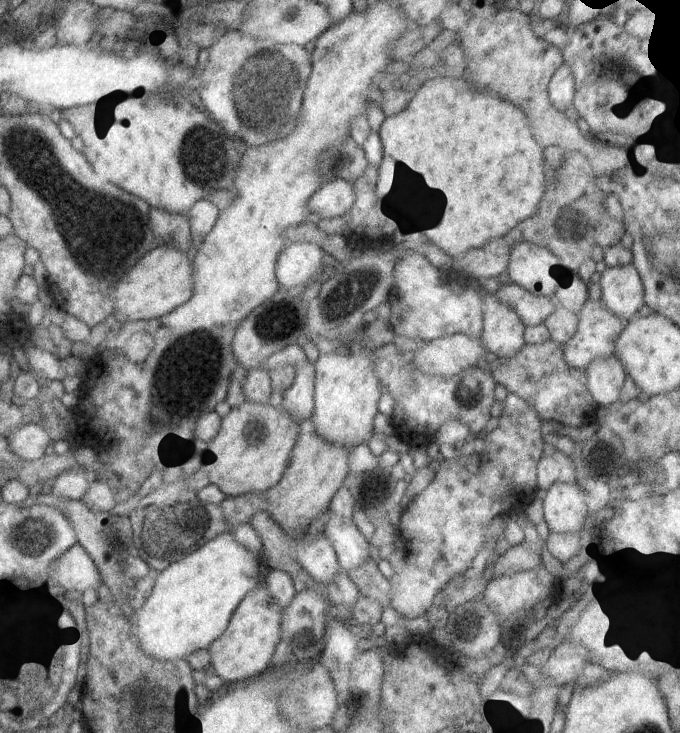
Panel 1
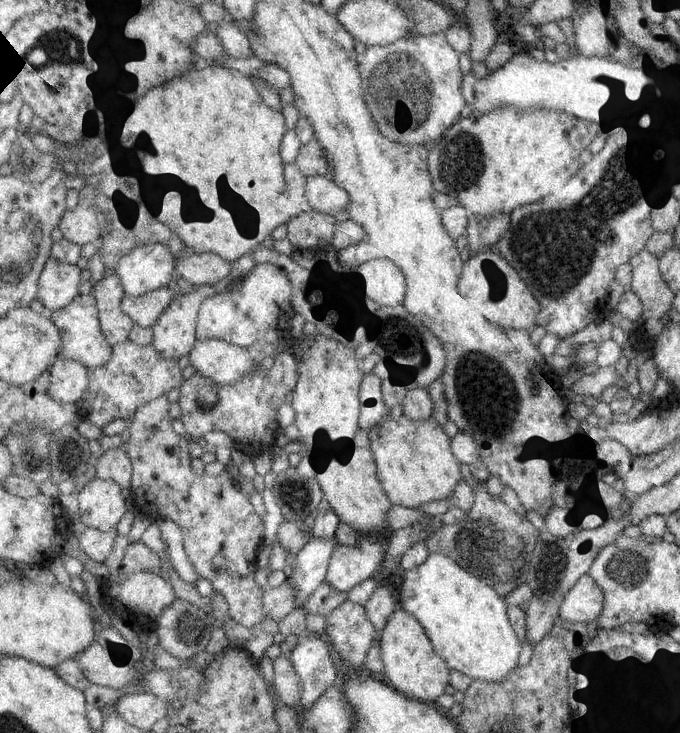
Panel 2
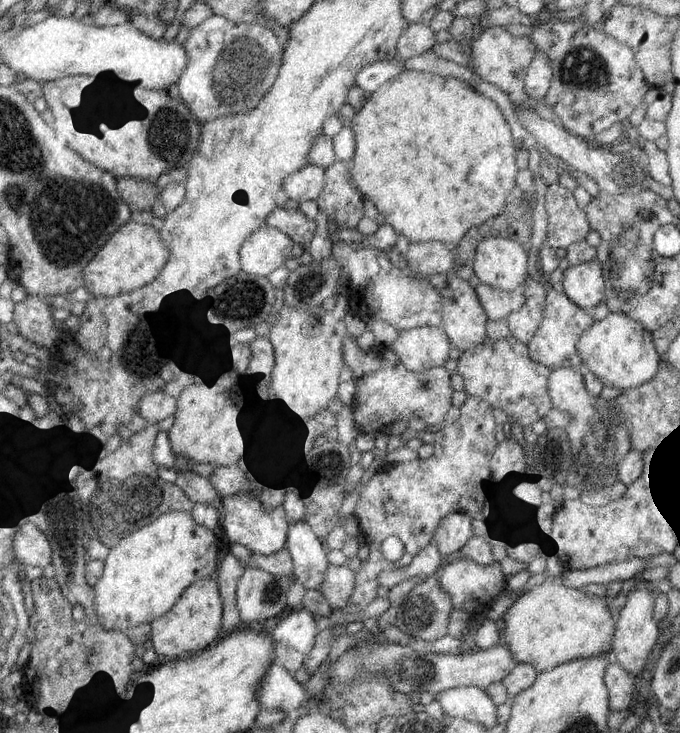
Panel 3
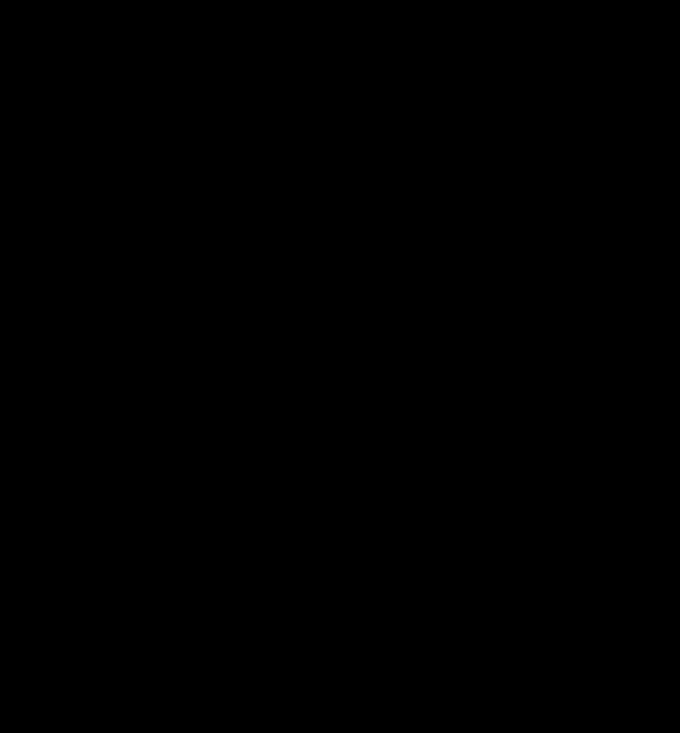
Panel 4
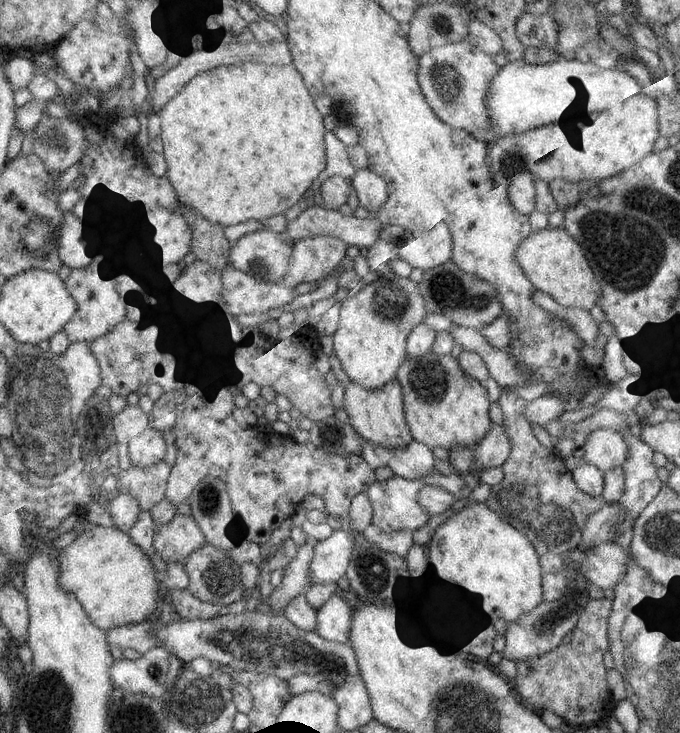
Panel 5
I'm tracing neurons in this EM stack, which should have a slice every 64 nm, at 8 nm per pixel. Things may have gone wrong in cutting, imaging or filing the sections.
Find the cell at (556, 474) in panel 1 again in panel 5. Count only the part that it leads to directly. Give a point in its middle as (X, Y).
(130, 427)

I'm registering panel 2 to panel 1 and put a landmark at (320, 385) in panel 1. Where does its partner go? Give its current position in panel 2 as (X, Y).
(354, 400)

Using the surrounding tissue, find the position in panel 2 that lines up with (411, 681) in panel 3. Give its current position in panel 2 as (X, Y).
(186, 693)

